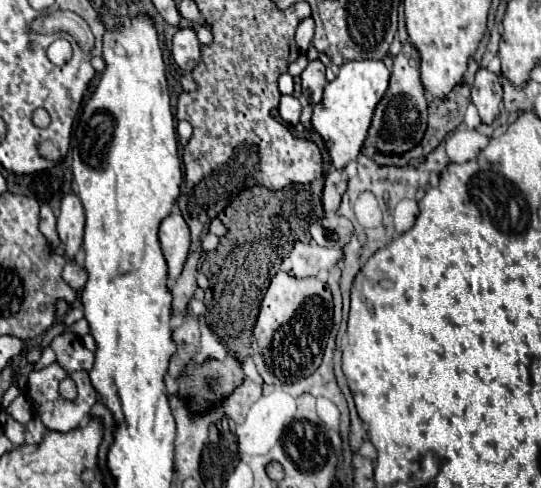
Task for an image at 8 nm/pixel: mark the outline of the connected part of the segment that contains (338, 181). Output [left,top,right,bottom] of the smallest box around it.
[323,168,347,212]

